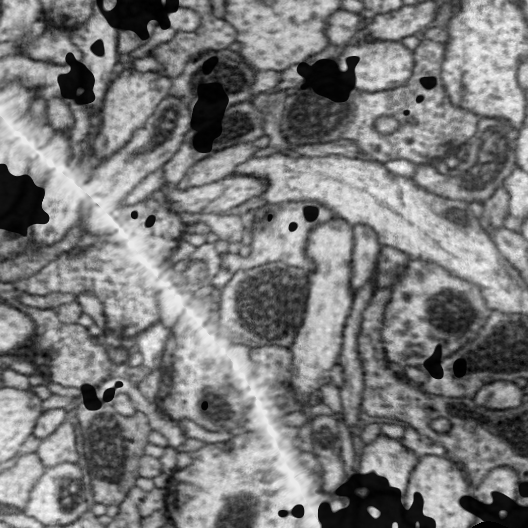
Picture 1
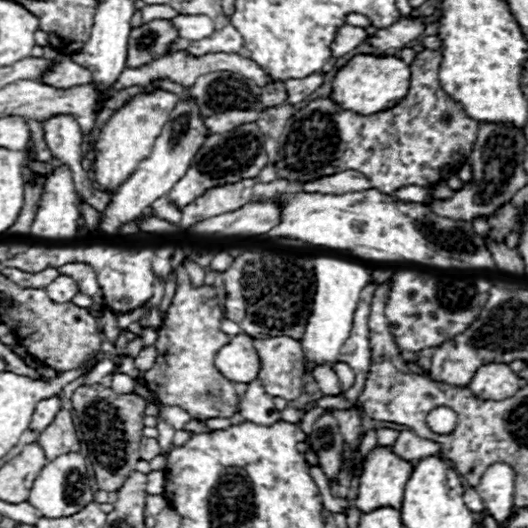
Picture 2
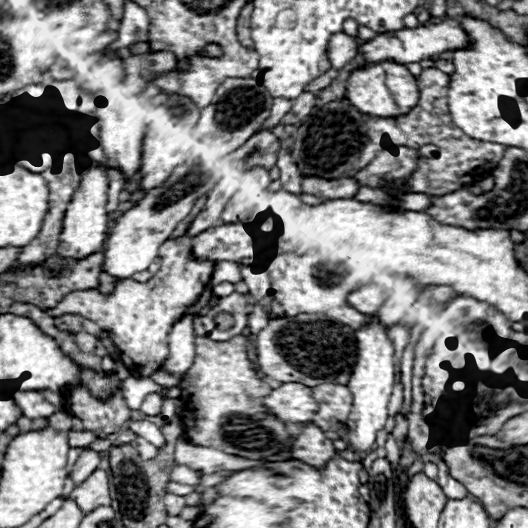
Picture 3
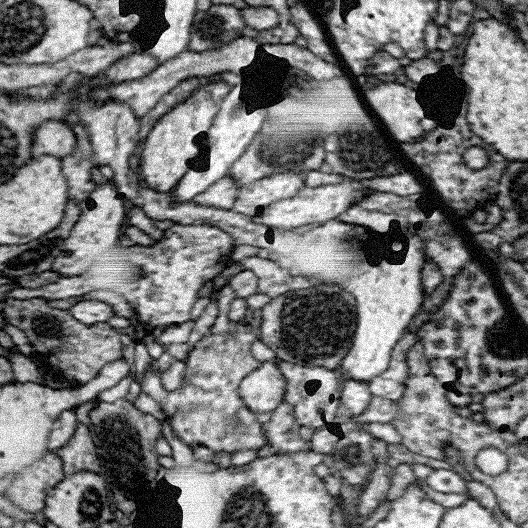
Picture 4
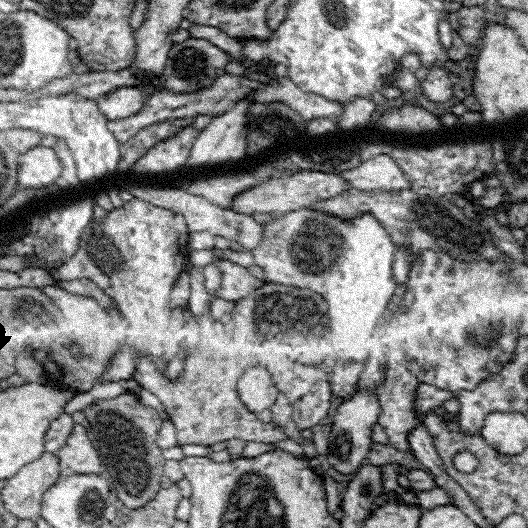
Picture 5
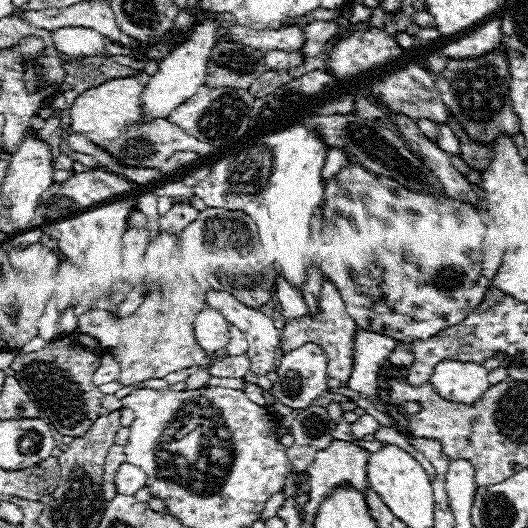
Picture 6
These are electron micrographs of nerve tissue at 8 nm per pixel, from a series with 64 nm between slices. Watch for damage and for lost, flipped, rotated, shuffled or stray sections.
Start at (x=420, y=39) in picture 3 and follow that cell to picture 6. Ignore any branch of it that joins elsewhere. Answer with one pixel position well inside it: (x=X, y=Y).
(x=392, y=1)

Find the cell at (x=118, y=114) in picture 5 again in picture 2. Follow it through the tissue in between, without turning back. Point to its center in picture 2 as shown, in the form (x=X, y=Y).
(x=67, y=75)

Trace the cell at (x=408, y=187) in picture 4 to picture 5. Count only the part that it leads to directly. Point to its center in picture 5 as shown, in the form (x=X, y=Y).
(x=384, y=174)

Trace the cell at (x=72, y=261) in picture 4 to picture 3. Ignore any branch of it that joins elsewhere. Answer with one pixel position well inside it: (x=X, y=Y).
(x=84, y=234)

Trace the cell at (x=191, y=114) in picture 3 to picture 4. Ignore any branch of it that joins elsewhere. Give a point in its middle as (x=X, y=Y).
(x=171, y=146)

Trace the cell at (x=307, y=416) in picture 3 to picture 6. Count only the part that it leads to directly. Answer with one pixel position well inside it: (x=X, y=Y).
(x=213, y=332)

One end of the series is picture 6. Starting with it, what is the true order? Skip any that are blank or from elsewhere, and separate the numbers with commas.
6, 5, 4, 2, 1, 3

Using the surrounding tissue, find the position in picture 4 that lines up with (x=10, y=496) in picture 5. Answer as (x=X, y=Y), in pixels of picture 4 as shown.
(x=11, y=496)

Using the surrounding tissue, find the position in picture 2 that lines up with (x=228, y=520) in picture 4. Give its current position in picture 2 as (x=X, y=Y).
(x=217, y=486)

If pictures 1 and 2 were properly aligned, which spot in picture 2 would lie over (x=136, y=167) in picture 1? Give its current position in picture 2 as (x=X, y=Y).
(x=143, y=195)

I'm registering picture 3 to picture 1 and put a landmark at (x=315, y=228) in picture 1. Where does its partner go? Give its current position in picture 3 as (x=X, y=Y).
(x=344, y=284)

